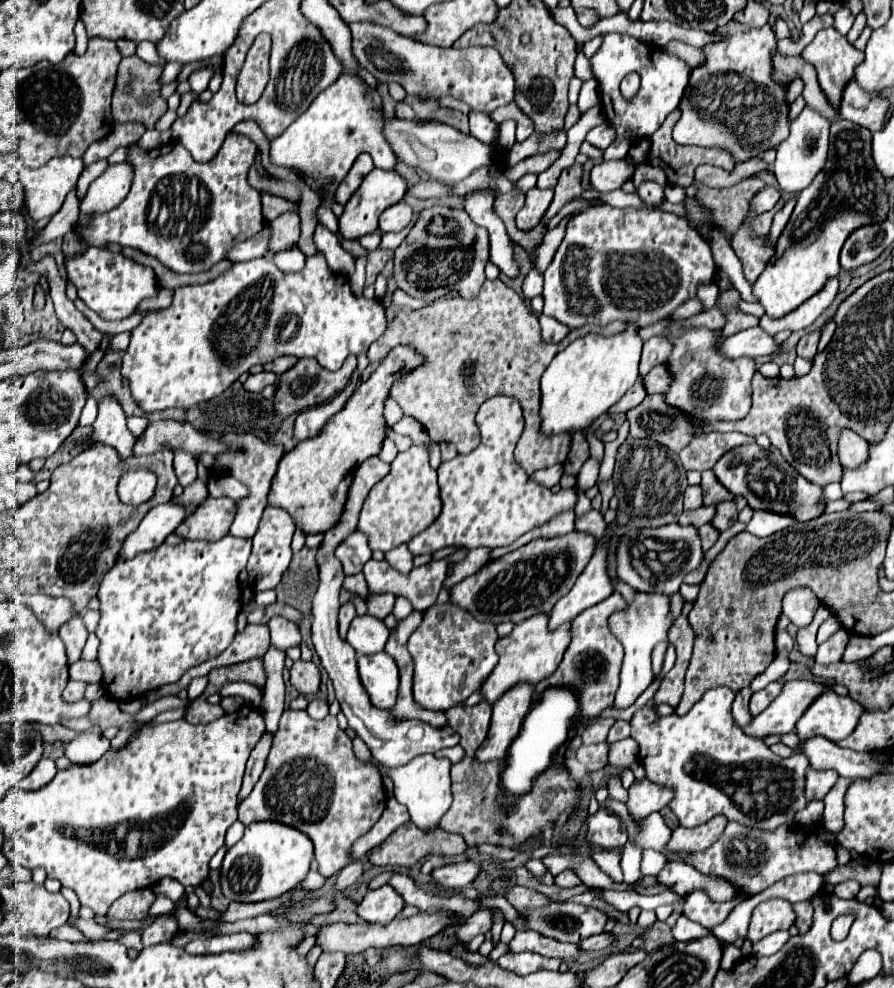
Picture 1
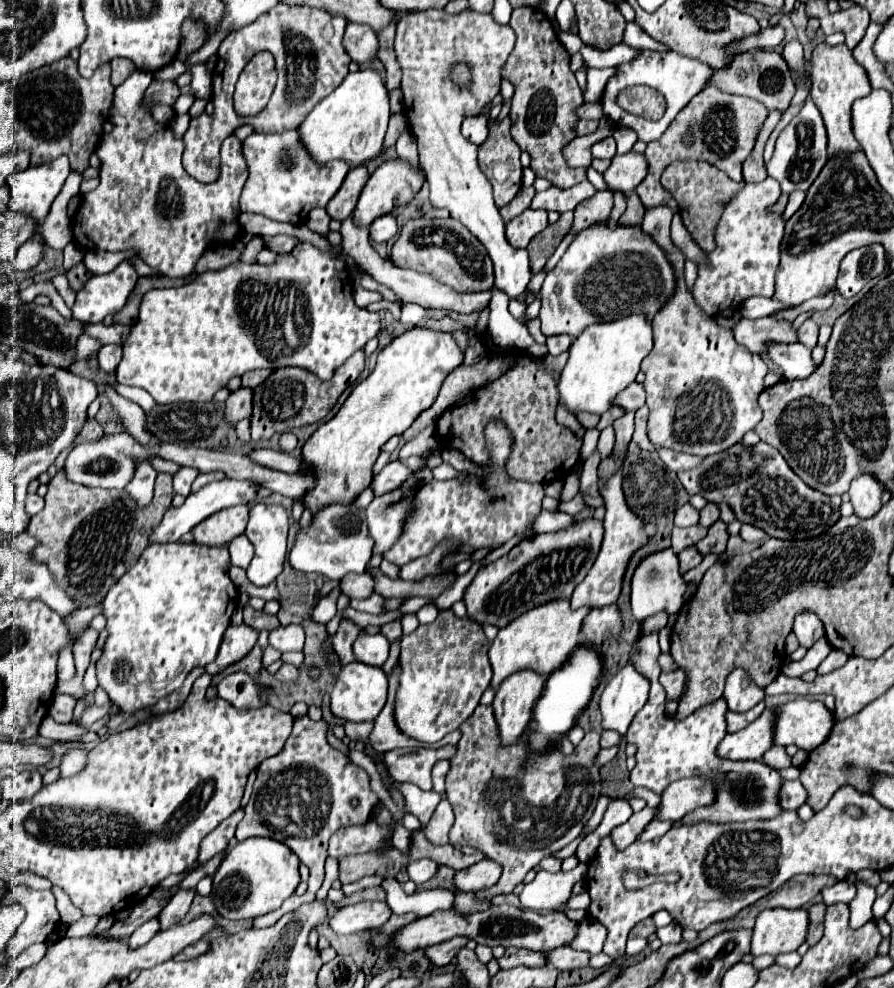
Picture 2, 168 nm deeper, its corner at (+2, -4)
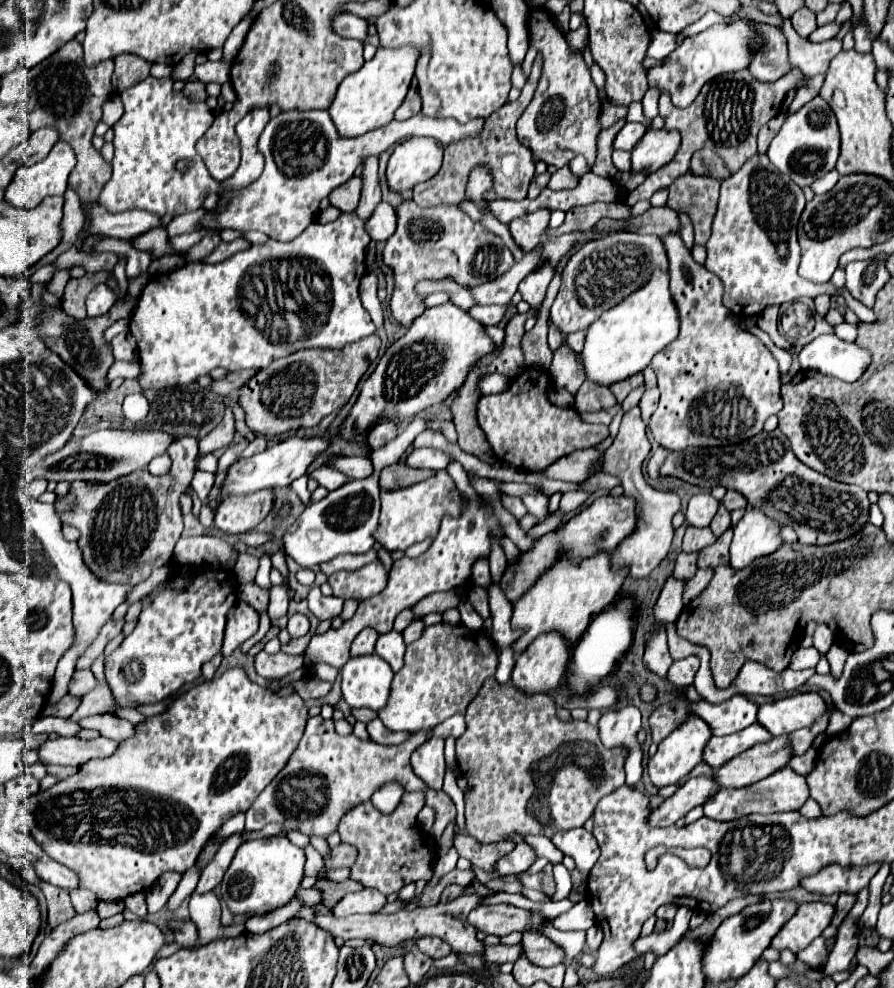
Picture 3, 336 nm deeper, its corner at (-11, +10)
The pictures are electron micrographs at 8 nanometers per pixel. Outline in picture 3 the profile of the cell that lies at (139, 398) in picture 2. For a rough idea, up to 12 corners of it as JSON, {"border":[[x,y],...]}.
{"border":[[130,332],[112,340],[116,360],[132,360],[136,342]]}

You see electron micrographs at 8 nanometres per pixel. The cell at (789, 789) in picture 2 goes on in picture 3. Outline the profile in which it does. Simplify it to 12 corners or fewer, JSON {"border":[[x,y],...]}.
{"border":[[786,770],[744,788],[722,788],[706,818],[798,810],[806,778]]}

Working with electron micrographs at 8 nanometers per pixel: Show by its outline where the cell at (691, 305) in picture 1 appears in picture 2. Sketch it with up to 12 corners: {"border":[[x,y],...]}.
{"border":[[747,184],[717,226],[693,298],[709,316],[773,296],[781,188]]}

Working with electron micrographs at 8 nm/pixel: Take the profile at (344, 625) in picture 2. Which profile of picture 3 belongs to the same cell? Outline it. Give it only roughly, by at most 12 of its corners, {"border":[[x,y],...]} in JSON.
{"border":[[362,630],[352,642],[352,656],[372,654],[378,632]]}

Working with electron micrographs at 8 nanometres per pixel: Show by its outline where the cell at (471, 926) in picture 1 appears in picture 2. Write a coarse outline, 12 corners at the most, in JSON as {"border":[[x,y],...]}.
{"border":[[465,936],[425,948],[435,966],[445,966],[469,942]]}

